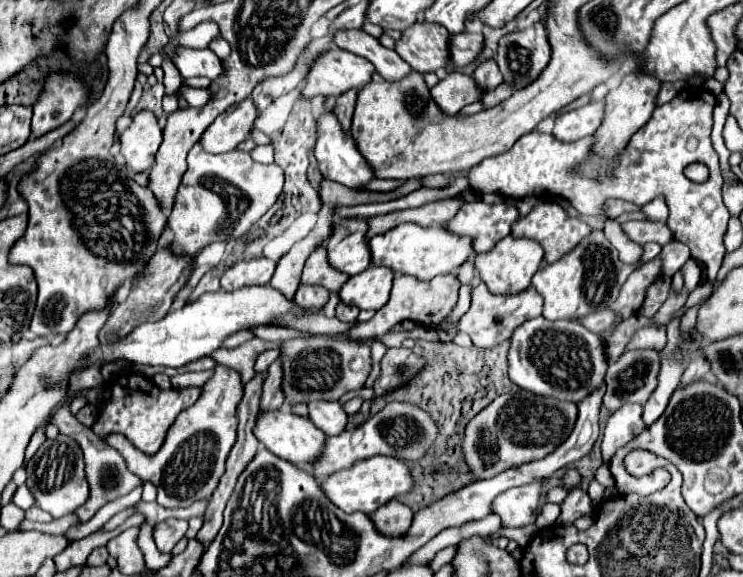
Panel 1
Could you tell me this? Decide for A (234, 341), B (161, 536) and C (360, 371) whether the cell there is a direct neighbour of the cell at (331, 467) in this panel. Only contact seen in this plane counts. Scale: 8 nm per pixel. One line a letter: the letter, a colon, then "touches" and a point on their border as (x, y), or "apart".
A: apart
B: apart
C: apart

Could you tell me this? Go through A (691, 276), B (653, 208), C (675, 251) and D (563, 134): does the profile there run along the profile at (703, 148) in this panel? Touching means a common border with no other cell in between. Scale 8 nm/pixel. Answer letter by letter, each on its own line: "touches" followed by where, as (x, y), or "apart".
A: touches (700, 266)
B: touches (664, 203)
C: touches (684, 244)
D: touches (570, 142)

